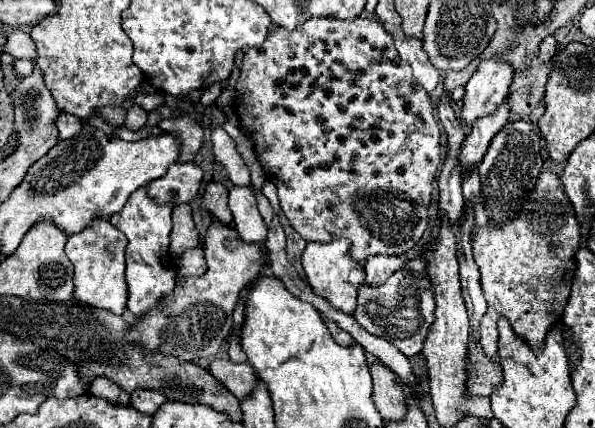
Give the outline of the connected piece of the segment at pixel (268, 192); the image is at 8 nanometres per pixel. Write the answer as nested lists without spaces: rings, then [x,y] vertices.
[[[265,181],[265,185],[263,185],[263,195],[271,201],[271,207],[275,209],[275,213],[277,215],[281,215],[283,211],[281,211],[281,205],[279,205],[279,197],[277,197],[277,189],[275,189],[275,185],[271,183],[271,181]]]

